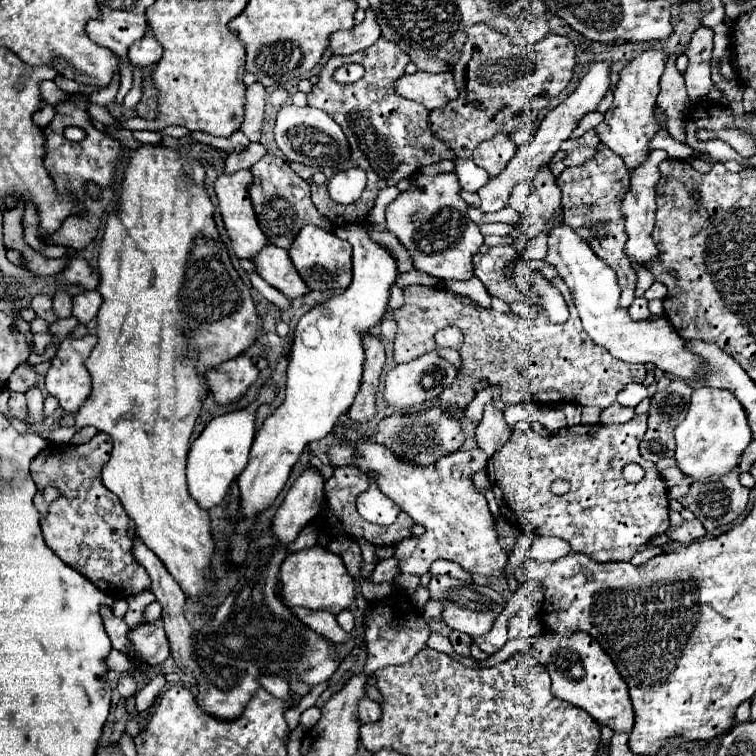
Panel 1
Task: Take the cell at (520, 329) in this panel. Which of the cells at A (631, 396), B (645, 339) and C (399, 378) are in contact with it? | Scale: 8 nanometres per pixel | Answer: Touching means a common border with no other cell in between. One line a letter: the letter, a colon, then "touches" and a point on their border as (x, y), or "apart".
A: touches (625, 386)
B: touches (581, 322)
C: touches (415, 358)

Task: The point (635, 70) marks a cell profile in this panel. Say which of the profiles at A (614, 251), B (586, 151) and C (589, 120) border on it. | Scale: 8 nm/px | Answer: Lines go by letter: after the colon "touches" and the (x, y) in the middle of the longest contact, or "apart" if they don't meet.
A: touches (623, 161)
B: touches (597, 135)
C: touches (600, 122)

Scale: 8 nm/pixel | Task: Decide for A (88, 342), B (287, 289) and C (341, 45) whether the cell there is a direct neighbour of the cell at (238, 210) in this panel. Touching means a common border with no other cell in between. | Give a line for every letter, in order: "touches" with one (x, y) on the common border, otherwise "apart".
A: apart
B: touches (259, 250)
C: apart

